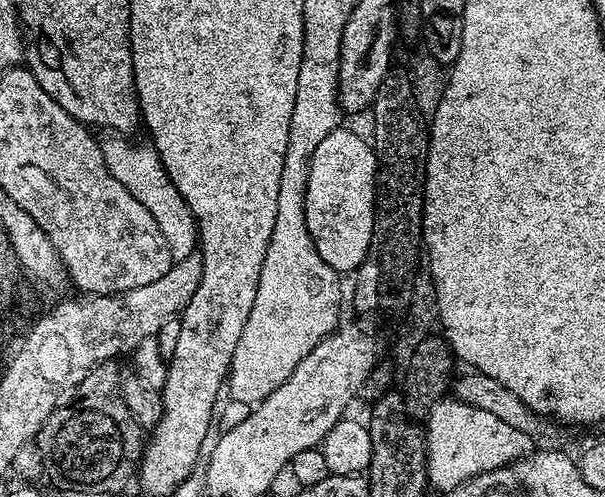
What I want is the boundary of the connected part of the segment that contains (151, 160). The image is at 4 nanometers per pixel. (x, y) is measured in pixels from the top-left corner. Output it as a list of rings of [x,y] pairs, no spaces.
[[[109,137],[101,143],[101,151],[105,154],[107,169],[111,169],[113,176],[123,184],[135,197],[135,201],[145,204],[145,207],[155,217],[163,237],[169,242],[170,248],[185,246],[185,249],[198,242],[199,232],[197,222],[193,220],[191,209],[187,201],[175,189],[175,185],[167,177],[161,159],[152,146],[140,147],[137,143],[128,143],[125,137]]]

